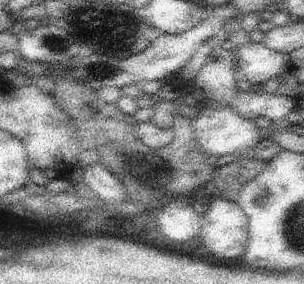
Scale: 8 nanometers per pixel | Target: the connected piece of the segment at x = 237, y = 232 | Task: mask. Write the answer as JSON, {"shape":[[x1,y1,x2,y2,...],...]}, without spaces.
{"shape":[[217,194,201,214,199,238,219,260,239,260,247,250,247,224,249,220,239,204]]}

